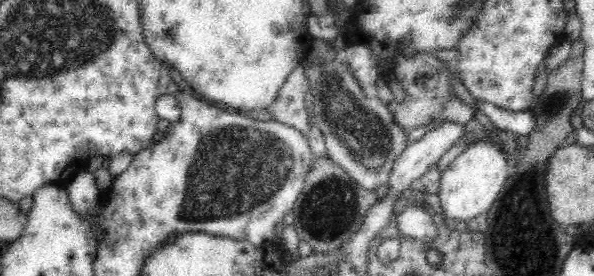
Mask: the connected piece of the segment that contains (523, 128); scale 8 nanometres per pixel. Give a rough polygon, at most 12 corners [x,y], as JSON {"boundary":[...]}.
{"boundary":[[487,102],[477,108],[497,130],[527,136],[535,128],[530,109],[513,112]]}

